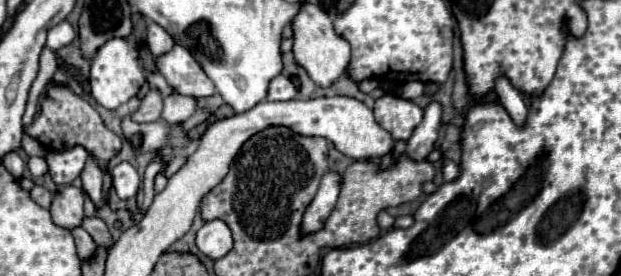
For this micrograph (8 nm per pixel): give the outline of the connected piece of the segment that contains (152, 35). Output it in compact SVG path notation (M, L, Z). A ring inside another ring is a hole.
M151 22L147 26L147 46L153 56L161 56L161 54L165 54L165 50L171 50L175 46L175 42L159 24Z

